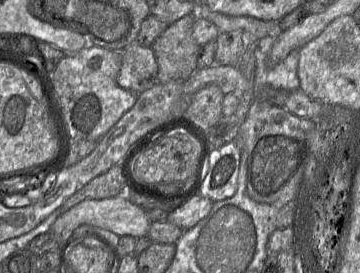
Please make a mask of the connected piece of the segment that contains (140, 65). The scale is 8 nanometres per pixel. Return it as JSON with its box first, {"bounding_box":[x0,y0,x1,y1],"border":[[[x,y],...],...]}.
{"bounding_box":[117,41,158,94],"border":[[[135,41],[120,52],[122,66],[117,78],[120,87],[140,94],[157,83],[158,63],[151,46]]]}

